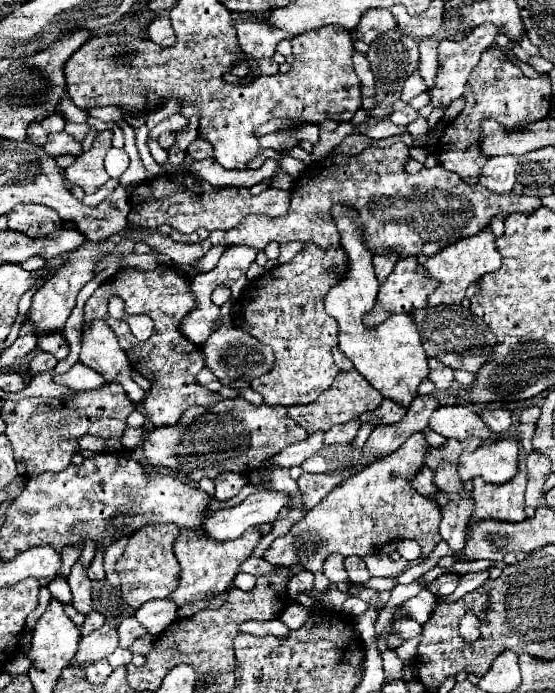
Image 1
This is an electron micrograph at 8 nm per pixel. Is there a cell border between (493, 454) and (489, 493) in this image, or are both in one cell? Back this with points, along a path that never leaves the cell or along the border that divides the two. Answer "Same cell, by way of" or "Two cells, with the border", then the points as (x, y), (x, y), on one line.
Two cells, with the border (472, 481), (480, 477), (482, 480), (487, 481), (488, 484), (506, 484), (506, 482), (516, 477), (521, 468)

